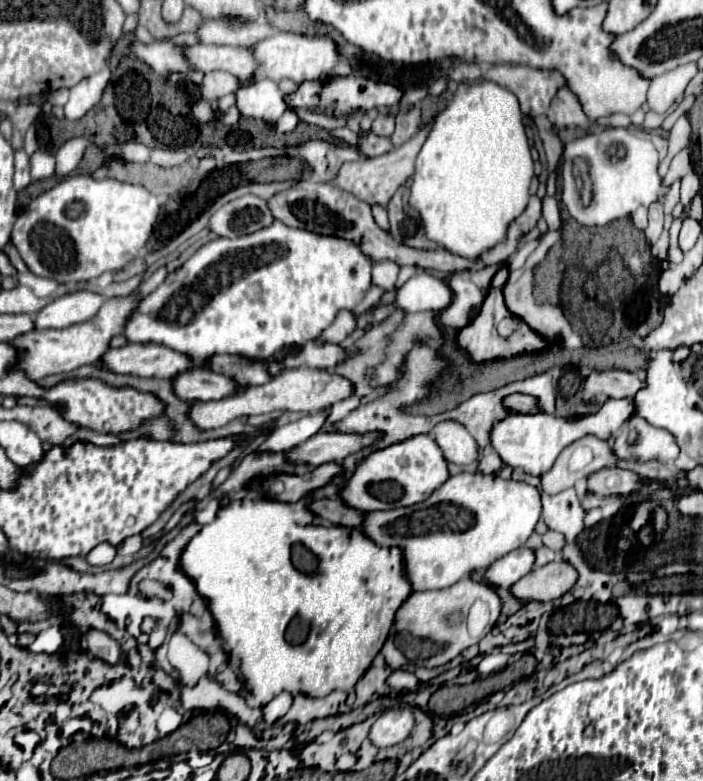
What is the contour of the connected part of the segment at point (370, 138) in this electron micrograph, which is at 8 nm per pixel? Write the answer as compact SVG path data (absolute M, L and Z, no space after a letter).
M360 132L360 146L358 148L362 154L374 158L374 156L382 156L382 154L390 152L394 146L392 146L390 138L382 138L382 136L376 136L372 132L366 132L366 134Z

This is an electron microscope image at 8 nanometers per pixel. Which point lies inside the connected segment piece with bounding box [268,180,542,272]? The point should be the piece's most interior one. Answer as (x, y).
(323, 208)

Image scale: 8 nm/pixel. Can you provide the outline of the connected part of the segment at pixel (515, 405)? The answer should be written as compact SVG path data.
M512 394L504 400L506 408L510 408L512 412L520 412L520 414L536 414L538 406L536 406L536 398L532 396L524 396L524 394Z

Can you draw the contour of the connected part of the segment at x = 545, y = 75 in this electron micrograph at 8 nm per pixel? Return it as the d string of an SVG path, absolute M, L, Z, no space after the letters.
M512 64L490 66L482 80L496 82L498 86L514 92L514 96L518 96L522 114L530 118L544 114L558 88L564 86L560 72L546 72Z

